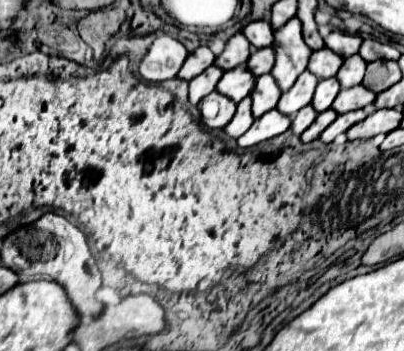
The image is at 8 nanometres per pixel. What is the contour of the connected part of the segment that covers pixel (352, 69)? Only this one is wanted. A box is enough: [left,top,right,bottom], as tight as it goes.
[336,55,366,89]

